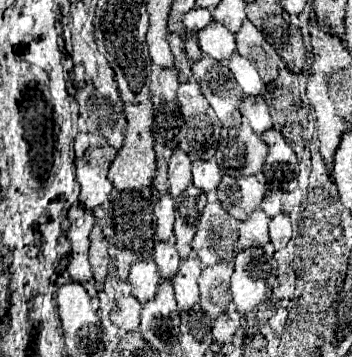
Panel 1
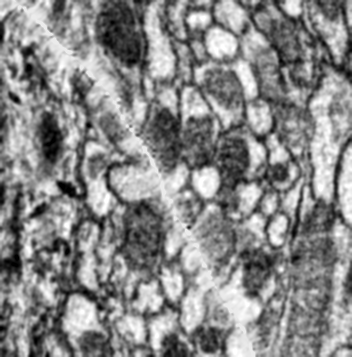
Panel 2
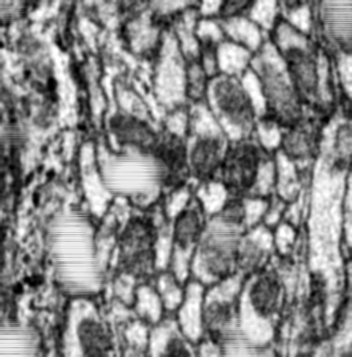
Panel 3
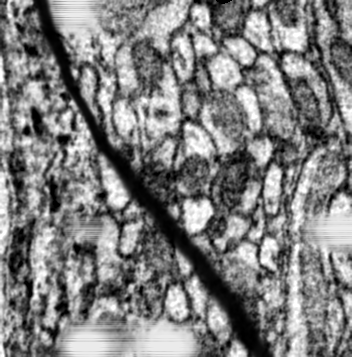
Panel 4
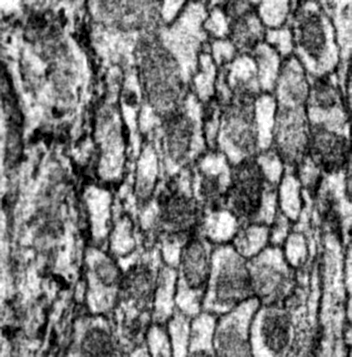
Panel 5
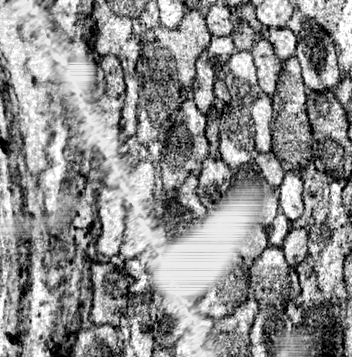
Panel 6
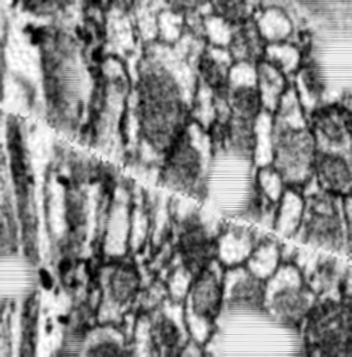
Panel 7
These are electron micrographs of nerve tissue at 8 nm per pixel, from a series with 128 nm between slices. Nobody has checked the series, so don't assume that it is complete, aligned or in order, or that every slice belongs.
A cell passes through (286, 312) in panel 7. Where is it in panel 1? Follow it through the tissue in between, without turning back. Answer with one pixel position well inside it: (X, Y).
(253, 234)

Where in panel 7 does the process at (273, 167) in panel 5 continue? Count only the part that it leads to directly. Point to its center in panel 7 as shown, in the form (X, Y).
(271, 181)

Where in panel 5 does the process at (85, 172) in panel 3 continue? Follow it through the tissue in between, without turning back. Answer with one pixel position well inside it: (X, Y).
(98, 198)

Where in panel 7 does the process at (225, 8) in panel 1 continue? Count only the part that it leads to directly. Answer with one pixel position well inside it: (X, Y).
(273, 85)

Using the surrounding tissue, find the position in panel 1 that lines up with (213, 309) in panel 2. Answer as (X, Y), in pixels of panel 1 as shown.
(206, 305)

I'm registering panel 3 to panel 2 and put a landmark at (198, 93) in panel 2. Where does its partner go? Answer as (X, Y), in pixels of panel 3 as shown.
(202, 99)

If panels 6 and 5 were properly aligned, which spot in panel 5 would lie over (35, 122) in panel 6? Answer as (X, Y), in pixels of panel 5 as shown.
(31, 115)

